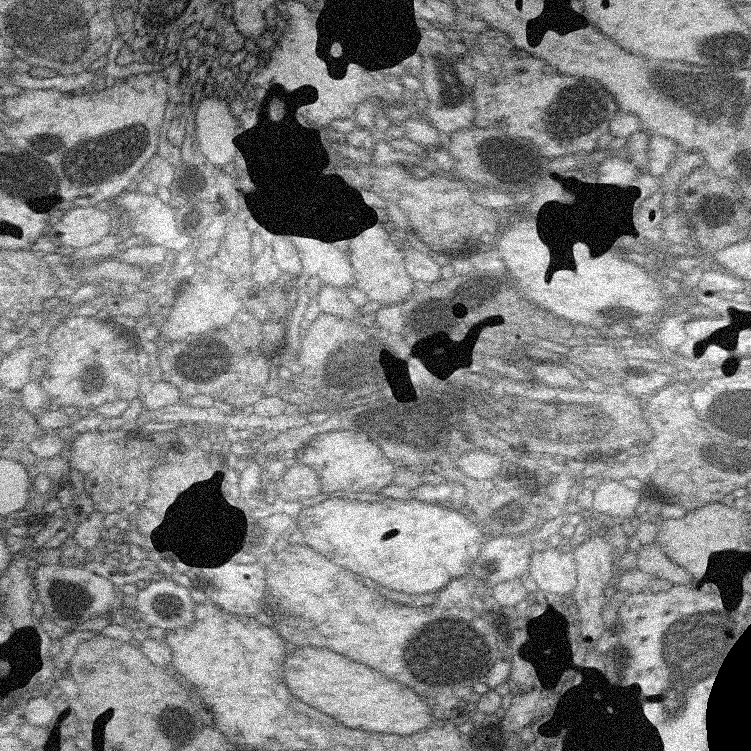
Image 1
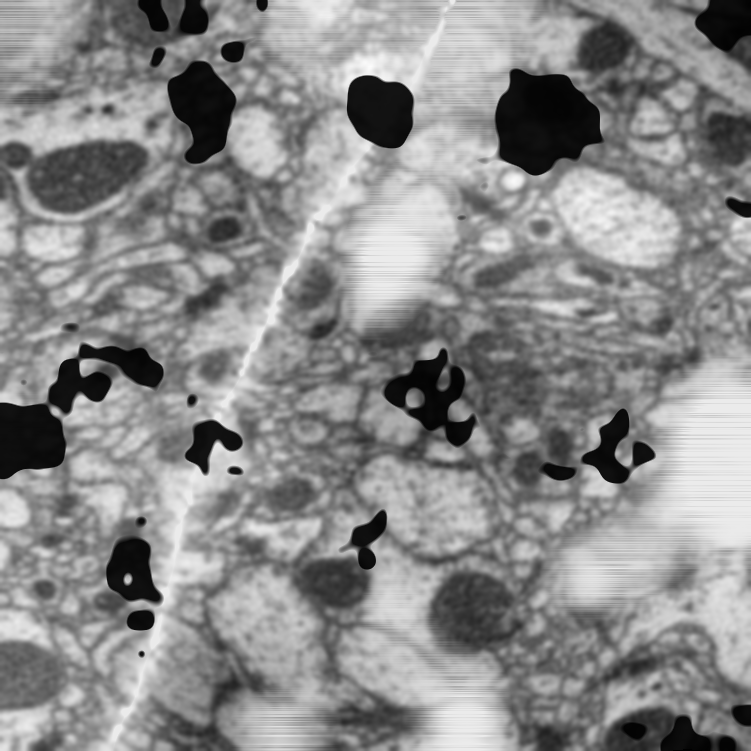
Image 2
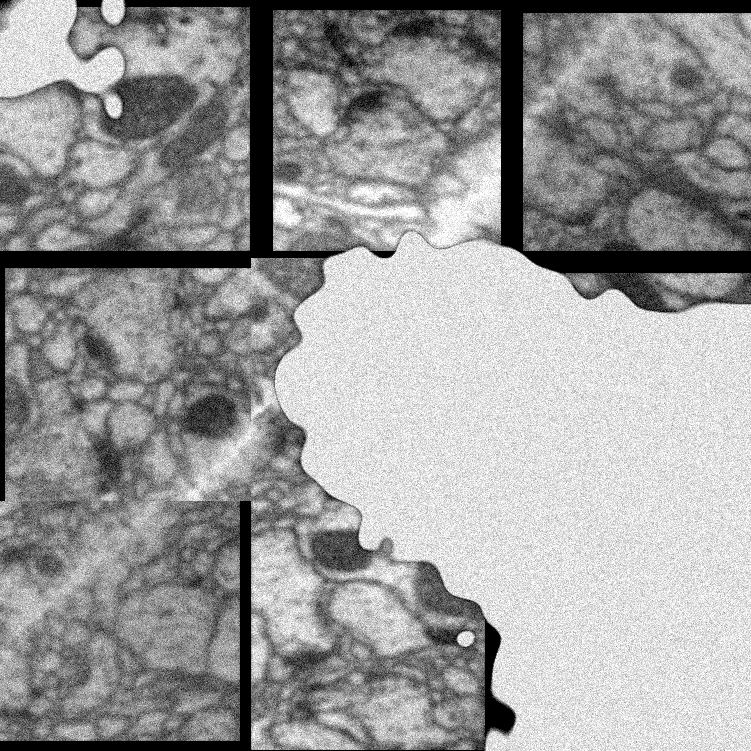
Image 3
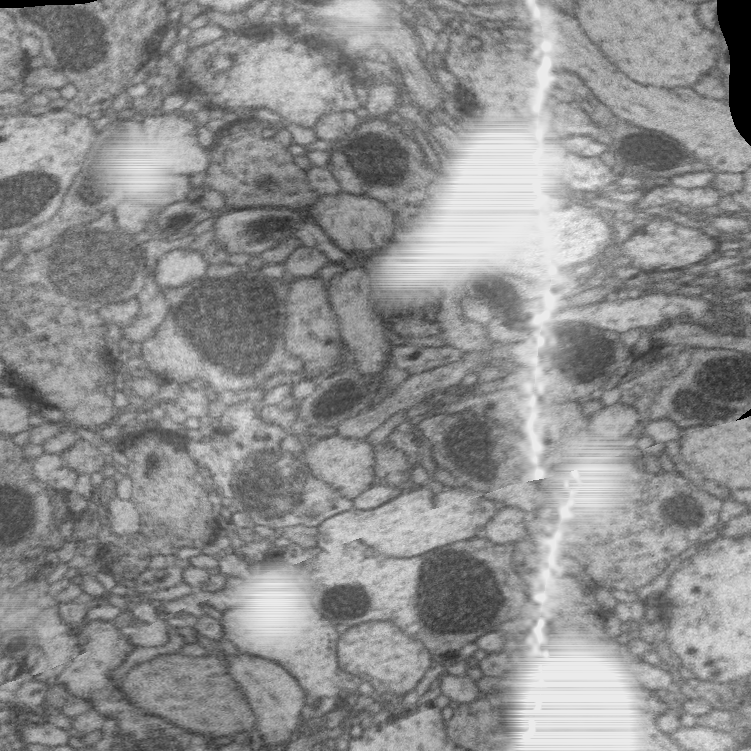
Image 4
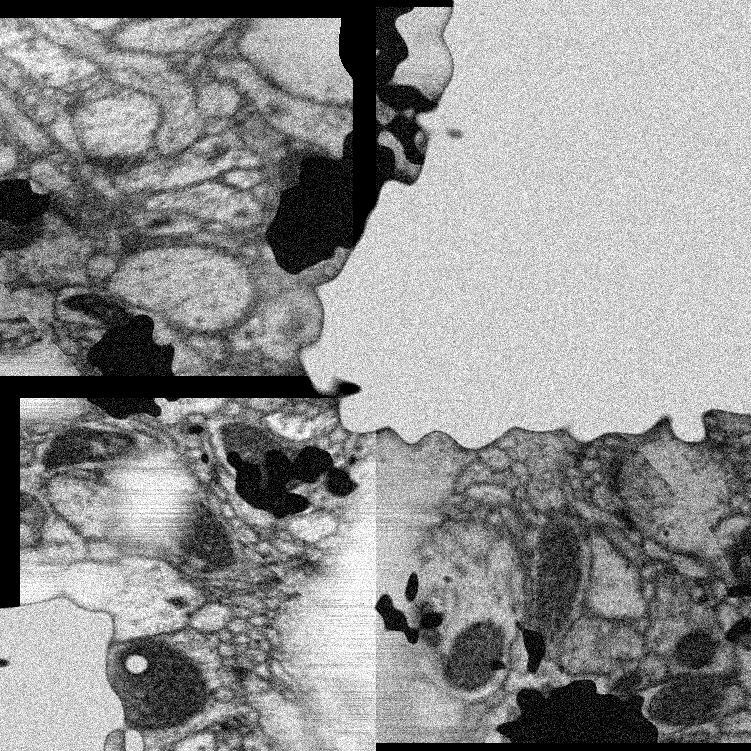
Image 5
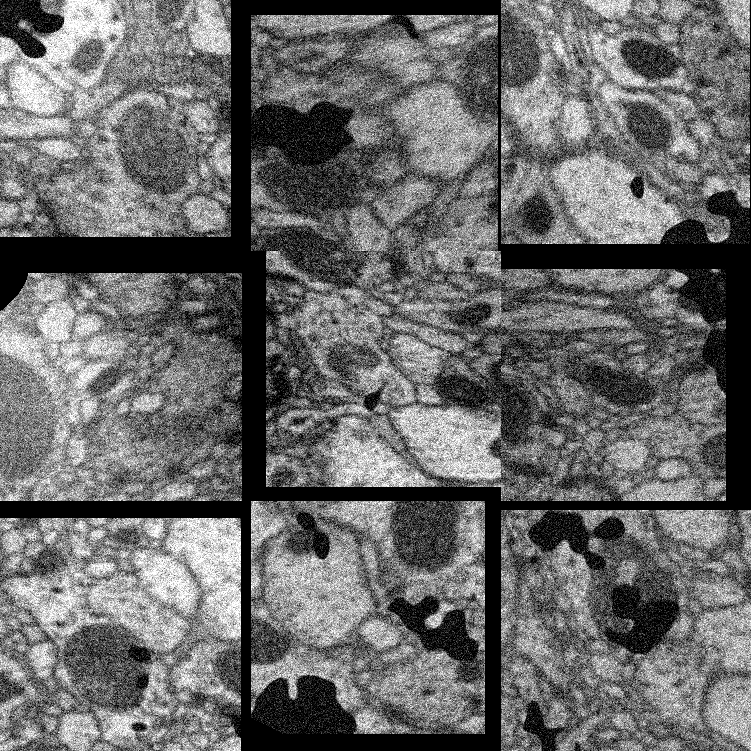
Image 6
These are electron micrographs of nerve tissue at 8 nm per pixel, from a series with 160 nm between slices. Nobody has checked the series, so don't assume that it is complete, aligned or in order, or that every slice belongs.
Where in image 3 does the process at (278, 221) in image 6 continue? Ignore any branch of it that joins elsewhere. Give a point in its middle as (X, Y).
(279, 212)

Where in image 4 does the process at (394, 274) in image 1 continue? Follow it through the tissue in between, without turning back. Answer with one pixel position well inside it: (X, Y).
(358, 227)

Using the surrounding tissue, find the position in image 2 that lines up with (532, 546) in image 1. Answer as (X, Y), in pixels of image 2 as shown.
(555, 512)

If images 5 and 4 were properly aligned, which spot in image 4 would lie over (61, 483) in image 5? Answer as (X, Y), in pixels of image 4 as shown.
(323, 439)

